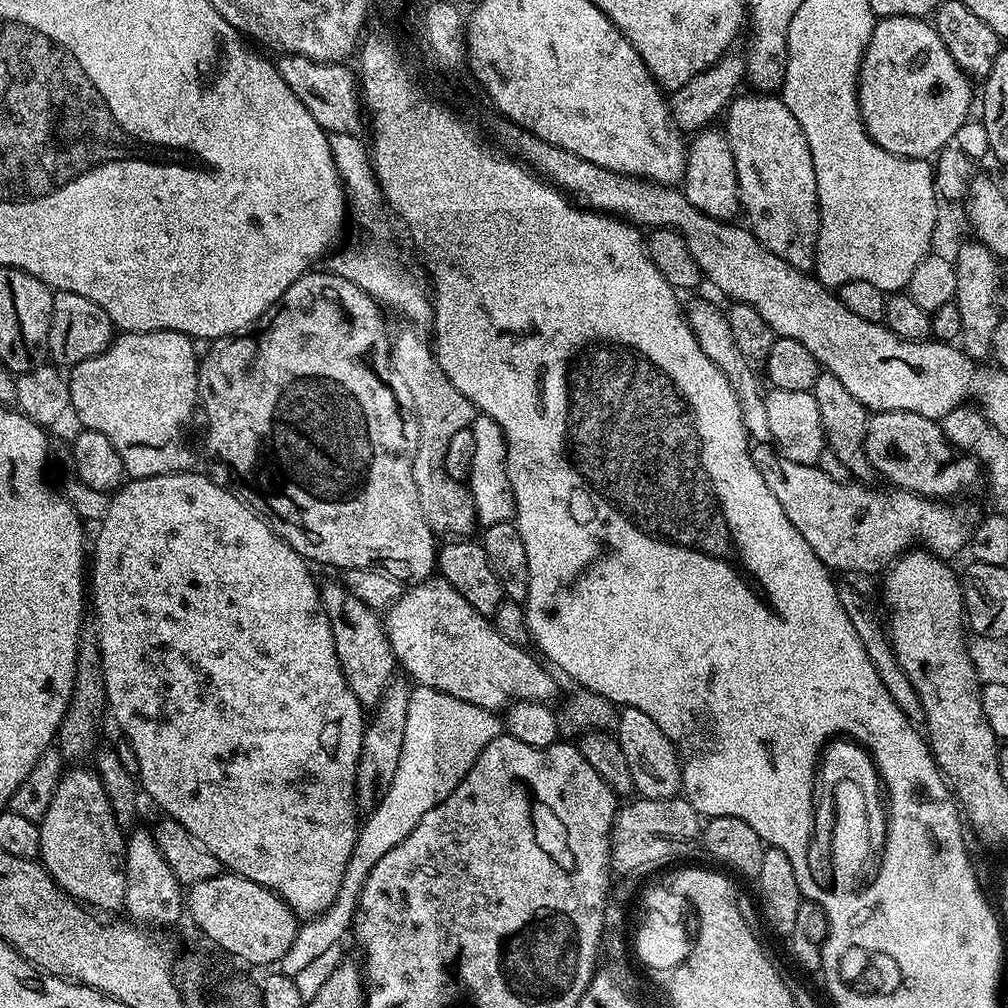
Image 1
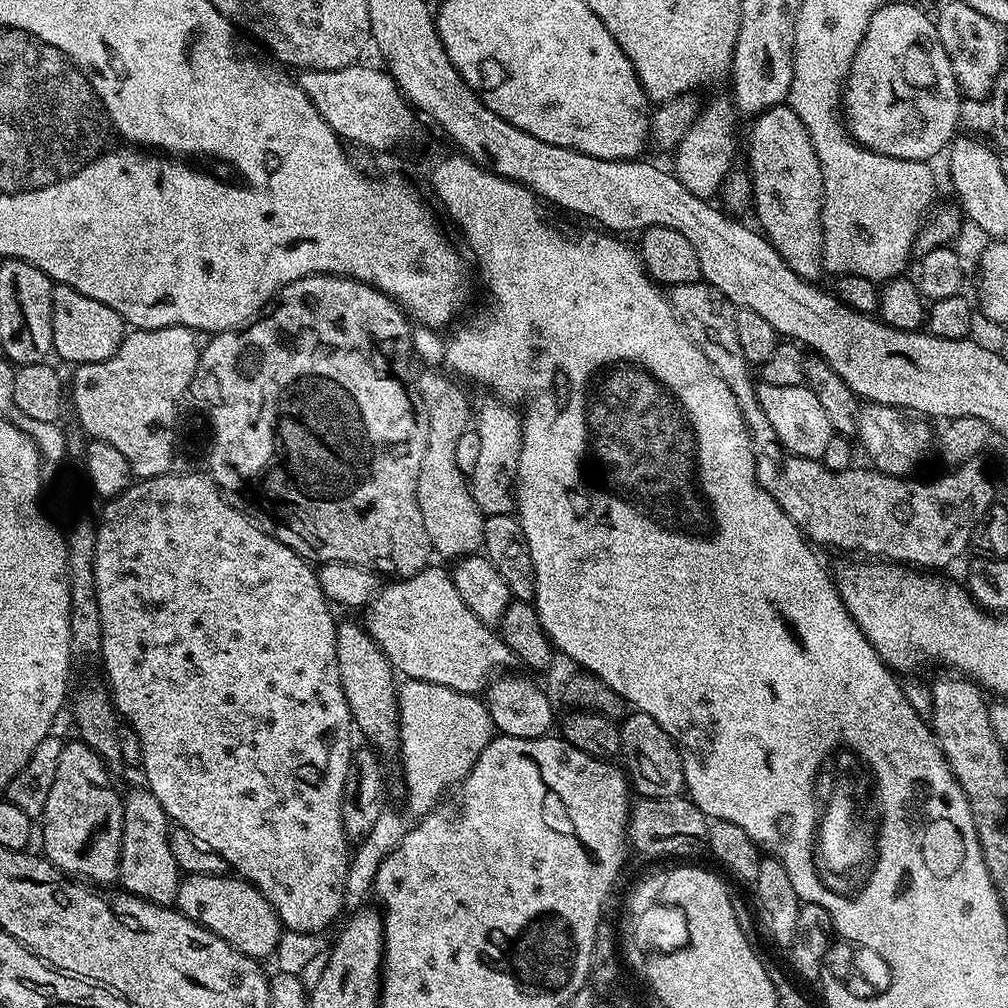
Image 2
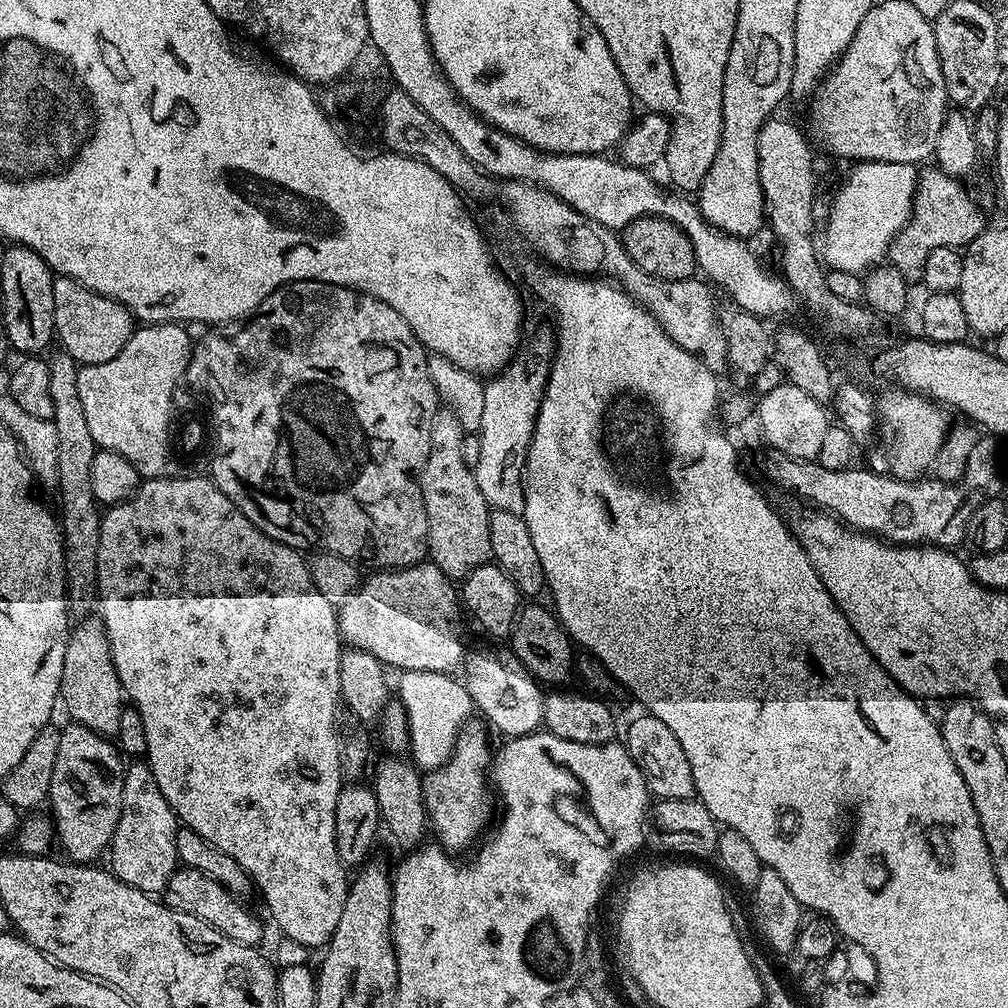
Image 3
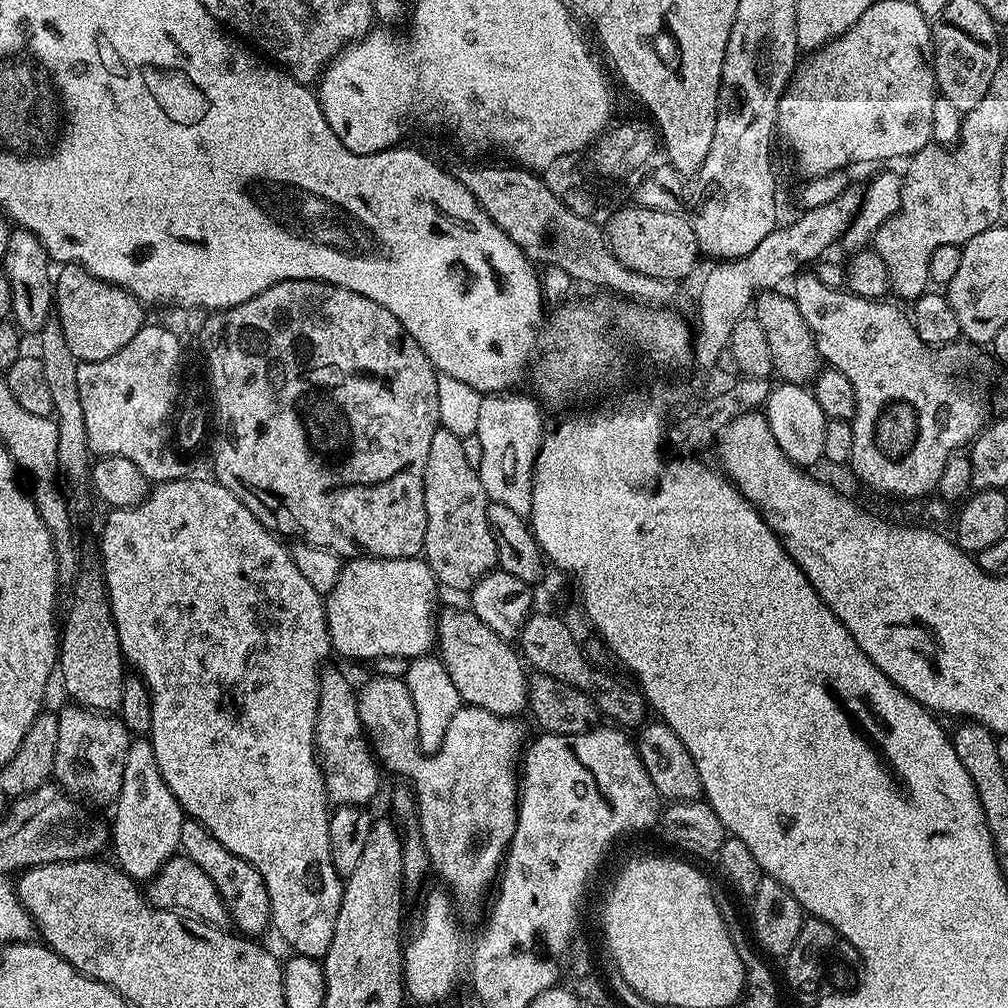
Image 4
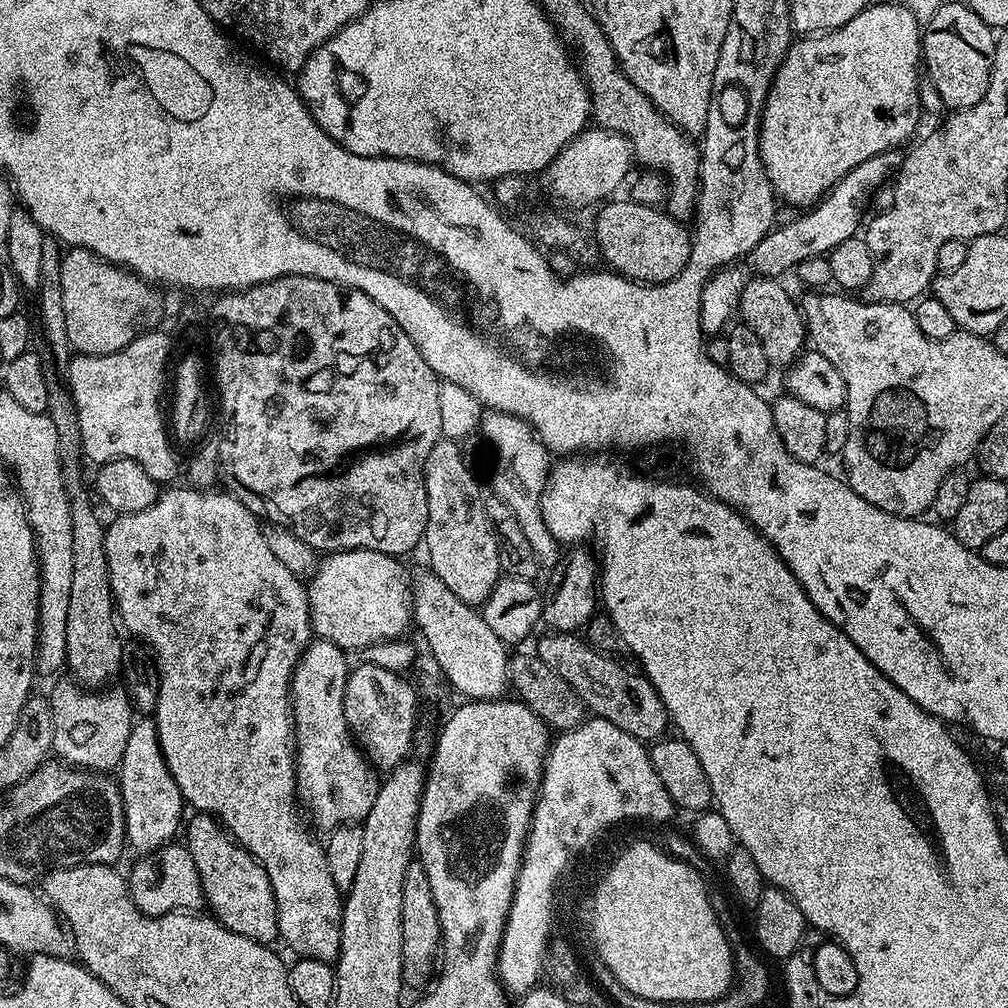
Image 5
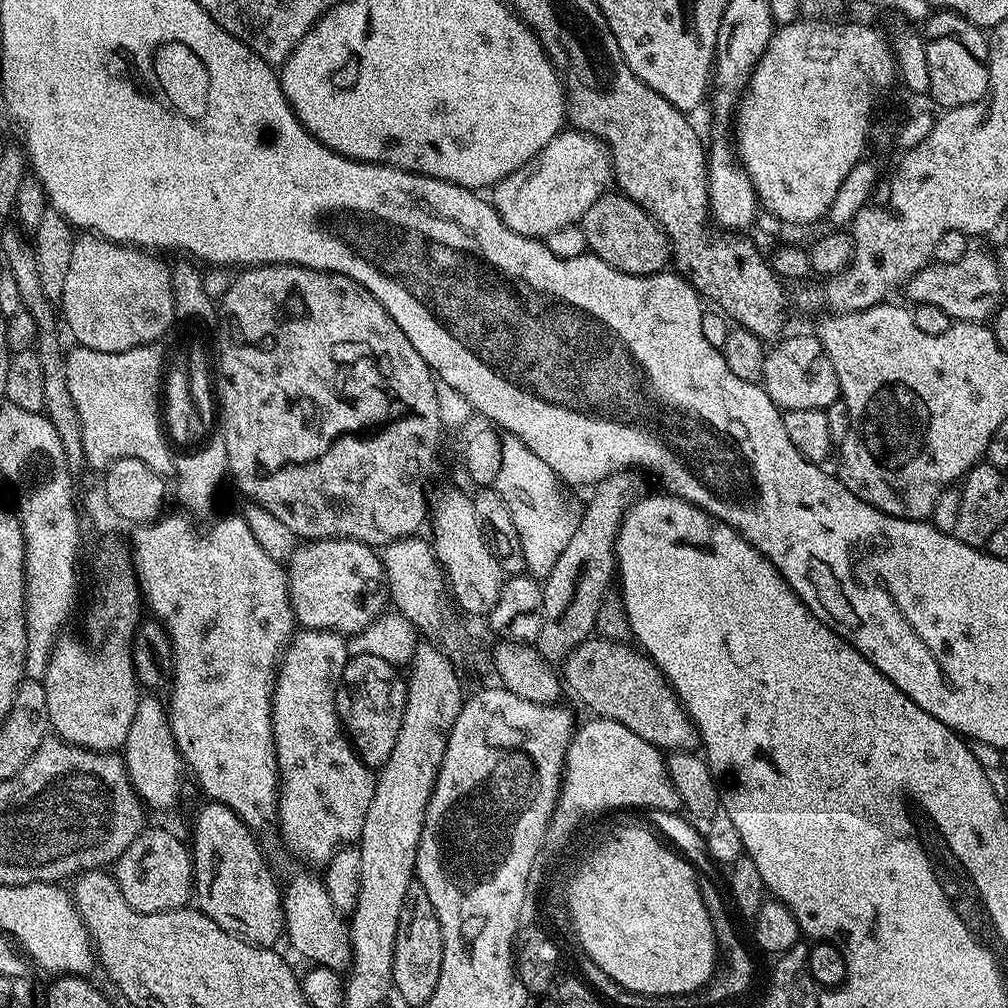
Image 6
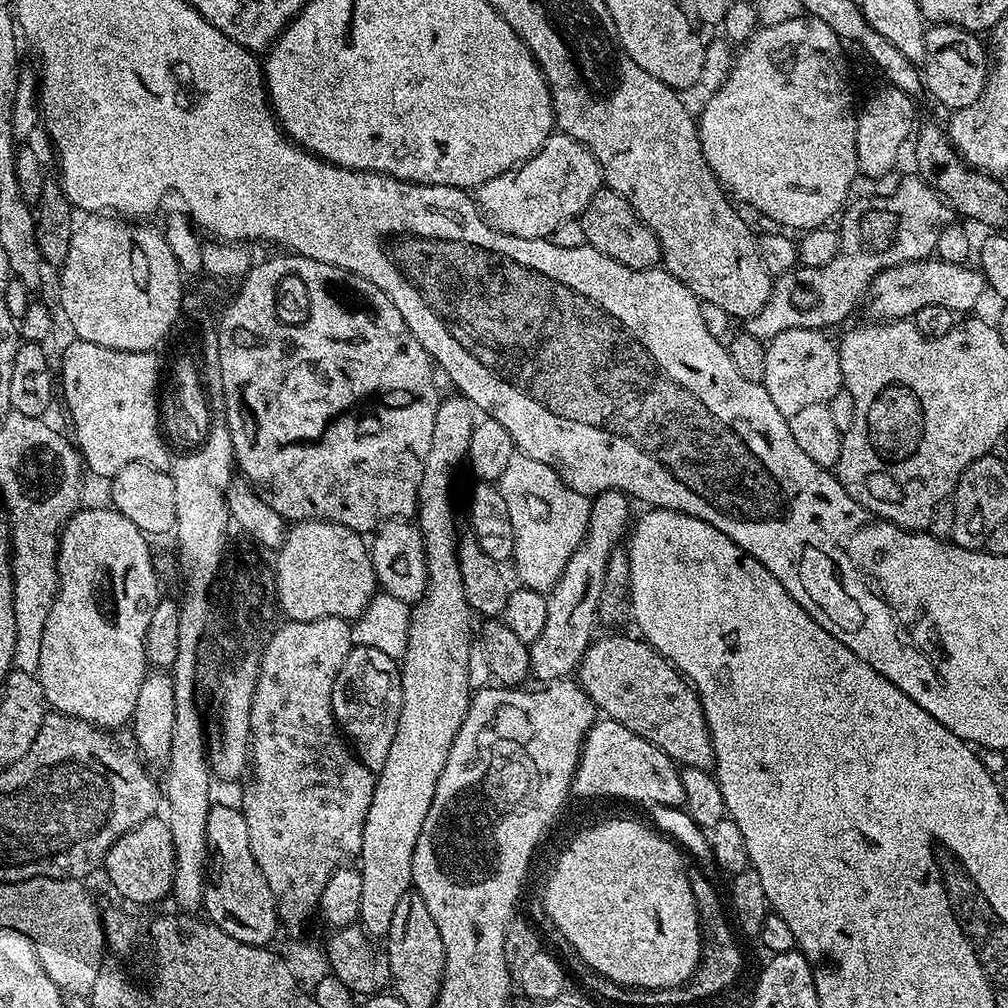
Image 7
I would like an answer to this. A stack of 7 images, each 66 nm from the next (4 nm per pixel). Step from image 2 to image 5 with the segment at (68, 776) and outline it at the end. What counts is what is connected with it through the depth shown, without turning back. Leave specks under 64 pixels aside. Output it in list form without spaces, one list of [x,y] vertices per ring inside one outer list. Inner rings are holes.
[[[64,679],[55,685],[57,688],[53,690],[52,696],[50,695],[54,718],[53,753],[65,765],[87,768],[89,772],[108,774],[119,769],[122,753],[126,751],[126,741],[130,738],[134,723],[128,693],[116,686],[107,690],[89,690],[71,679]]]

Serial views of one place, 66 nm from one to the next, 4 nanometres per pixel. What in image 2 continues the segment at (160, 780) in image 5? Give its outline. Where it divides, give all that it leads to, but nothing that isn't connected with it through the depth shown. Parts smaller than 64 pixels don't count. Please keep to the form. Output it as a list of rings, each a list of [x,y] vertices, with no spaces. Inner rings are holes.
[[[139,786],[123,797],[124,821],[120,847],[119,887],[132,896],[149,900],[151,904],[175,905],[182,873],[170,854],[168,833],[170,821],[162,810],[158,798],[147,787]]]

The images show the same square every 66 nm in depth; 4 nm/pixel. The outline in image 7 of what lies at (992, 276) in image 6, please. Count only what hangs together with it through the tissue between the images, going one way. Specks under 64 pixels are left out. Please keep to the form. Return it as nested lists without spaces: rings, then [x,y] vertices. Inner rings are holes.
[[[929,258],[911,260],[879,272],[866,293],[868,312],[873,321],[906,320],[922,306],[946,306],[951,312],[968,314],[986,292],[984,275],[968,264],[951,264],[945,260]]]

